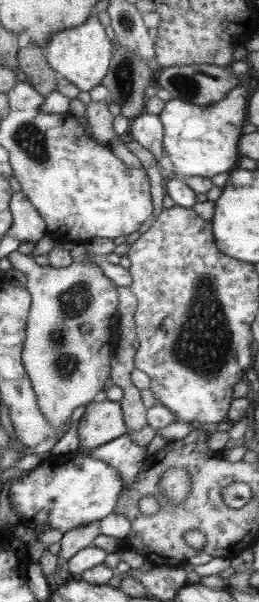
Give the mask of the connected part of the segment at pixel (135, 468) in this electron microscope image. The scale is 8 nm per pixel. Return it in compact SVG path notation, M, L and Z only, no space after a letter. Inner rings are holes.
M128 432L120 438L114 438L102 446L94 449L79 447L79 452L89 453L90 457L100 459L111 467L118 469L123 486L130 486L144 468L144 462L148 458L147 448L140 447L131 439Z

